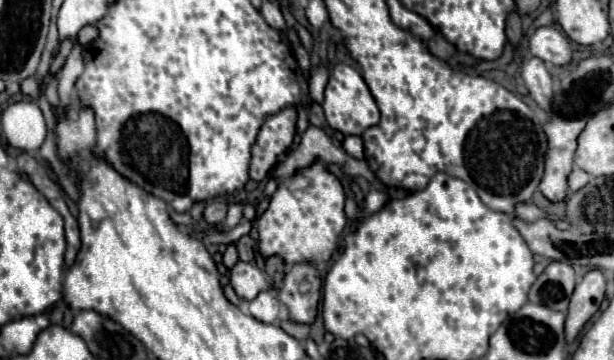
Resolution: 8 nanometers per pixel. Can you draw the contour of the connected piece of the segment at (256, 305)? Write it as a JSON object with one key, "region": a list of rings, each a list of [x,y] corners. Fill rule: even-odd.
{"region":[[[261,291],[253,301],[249,301],[249,313],[263,323],[273,323],[277,311],[279,311],[279,301],[271,291]]]}

